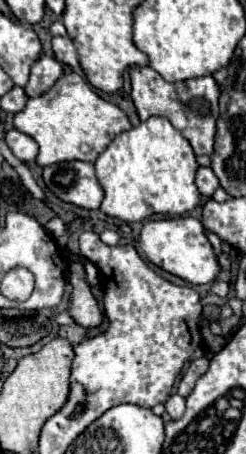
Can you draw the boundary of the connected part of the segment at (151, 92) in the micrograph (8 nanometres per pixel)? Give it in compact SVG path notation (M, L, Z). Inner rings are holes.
M134 66L130 70L130 78L132 78L132 100L134 100L134 106L138 110L140 120L148 120L152 116L164 116L192 144L196 156L214 152L216 120L220 114L218 112L220 86L216 84L216 80L212 76L184 80L184 82L166 82L150 66L146 66L146 68Z

